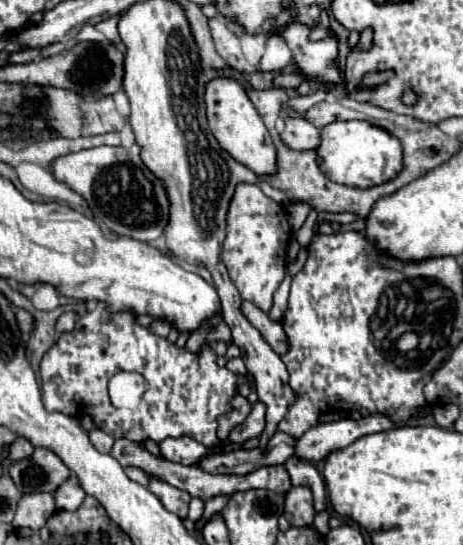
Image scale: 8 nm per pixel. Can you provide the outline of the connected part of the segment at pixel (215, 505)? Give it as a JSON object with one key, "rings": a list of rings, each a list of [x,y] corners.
{"rings":[[[218,497],[218,499],[210,499],[210,501],[206,501],[206,509],[204,509],[204,515],[196,521],[196,529],[202,529],[216,513],[220,513],[222,511],[222,507],[226,505],[226,501],[228,501],[230,497]]]}

